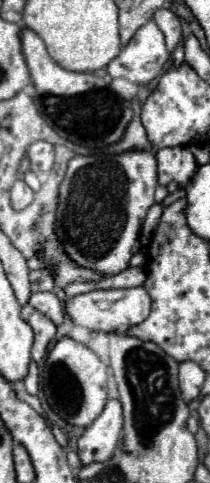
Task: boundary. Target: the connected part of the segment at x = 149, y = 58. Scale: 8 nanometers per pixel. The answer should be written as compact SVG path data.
M154 22L136 30L132 40L108 64L110 78L126 78L134 84L150 84L164 72L170 52L164 44L164 34Z

